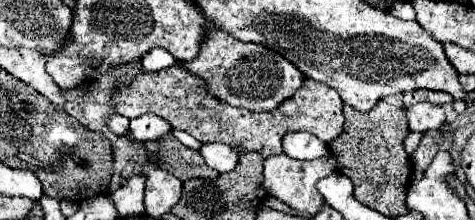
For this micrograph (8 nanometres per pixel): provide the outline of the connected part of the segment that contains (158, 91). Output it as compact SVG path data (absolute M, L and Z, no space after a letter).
M174 63L172 67L156 73L140 71L132 77L130 85L114 91L112 107L118 115L124 115L128 119L136 119L144 113L154 113L166 119L174 129L182 129L202 143L220 141L242 145L244 151L258 151L262 153L262 157L282 153L280 139L290 131L308 131L322 139L322 143L330 143L342 133L344 125L342 99L332 87L324 83L304 79L302 87L290 99L280 103L274 111L250 111L244 107L232 107L208 95L204 79L186 71L182 63Z

